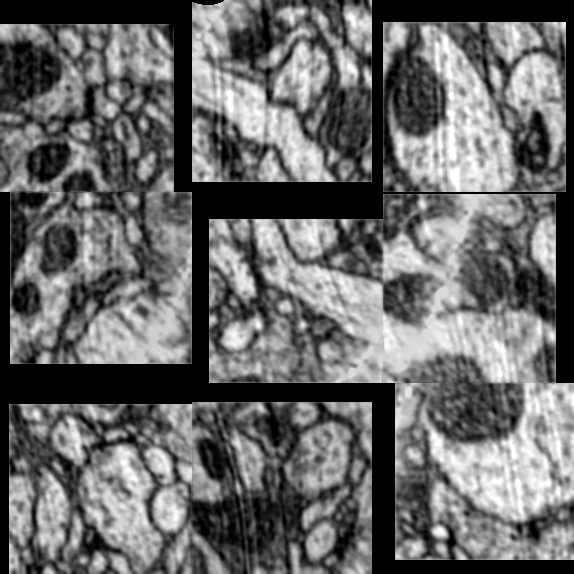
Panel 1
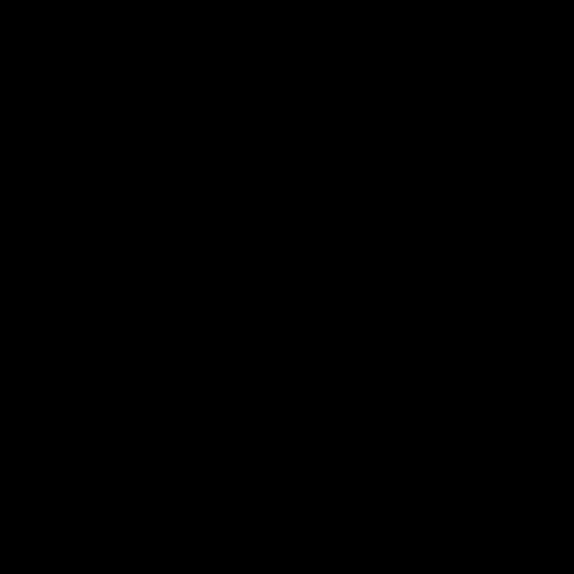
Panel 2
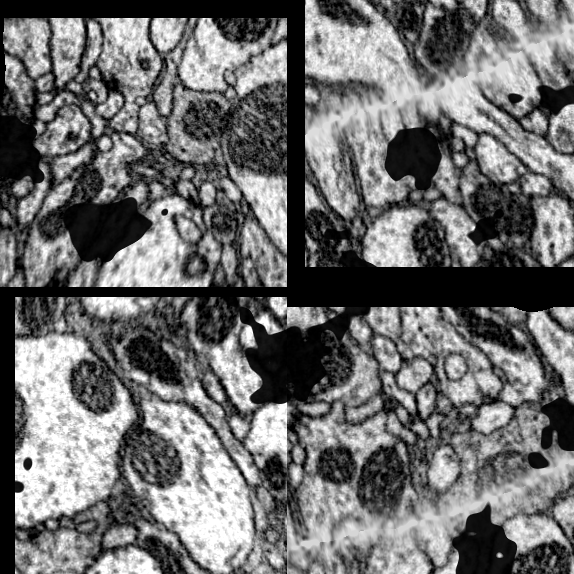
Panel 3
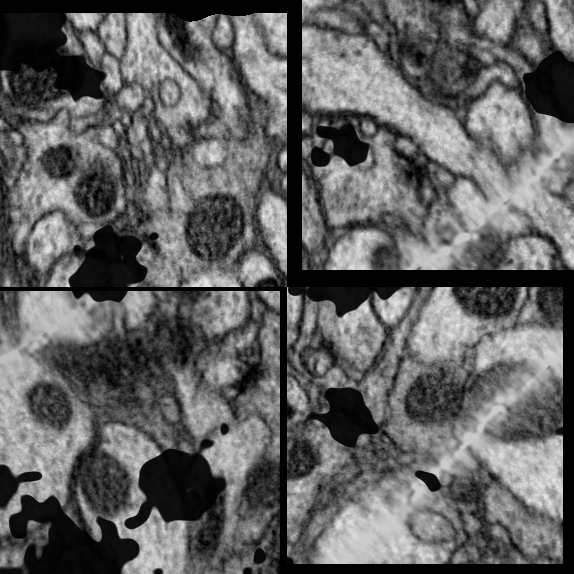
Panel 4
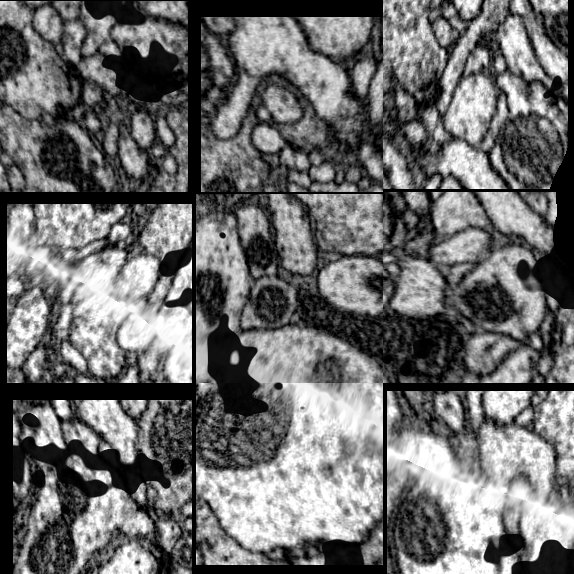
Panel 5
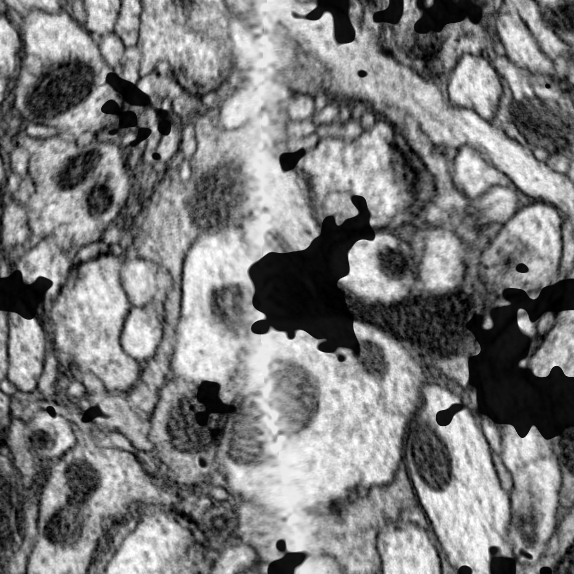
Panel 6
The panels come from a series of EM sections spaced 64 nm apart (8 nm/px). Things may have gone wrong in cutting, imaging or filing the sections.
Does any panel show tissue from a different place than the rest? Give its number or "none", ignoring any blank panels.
none

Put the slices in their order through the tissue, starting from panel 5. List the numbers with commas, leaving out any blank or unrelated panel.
5, 6, 1, 4, 3

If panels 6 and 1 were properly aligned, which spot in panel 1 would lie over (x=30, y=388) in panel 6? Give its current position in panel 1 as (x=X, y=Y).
(x=52, y=558)

